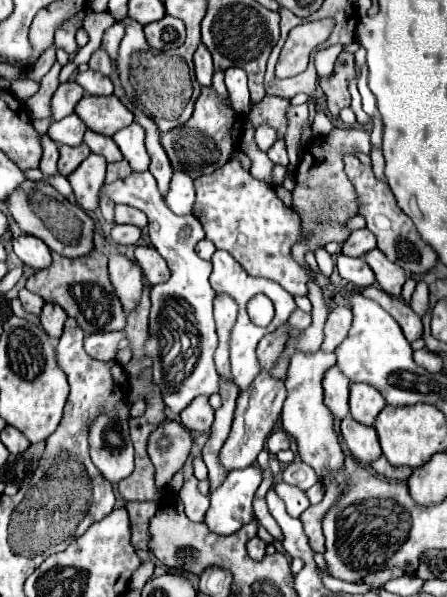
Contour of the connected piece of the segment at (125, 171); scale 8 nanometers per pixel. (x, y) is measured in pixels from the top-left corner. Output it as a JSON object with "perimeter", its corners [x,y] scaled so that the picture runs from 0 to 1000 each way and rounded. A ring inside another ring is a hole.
{"perimeter":[[[268,270],[268,273],[242,273],[242,293],[237,293],[237,310],[260,303],[260,300],[277,300],[282,293],[291,293],[295,283],[282,270]]]}

